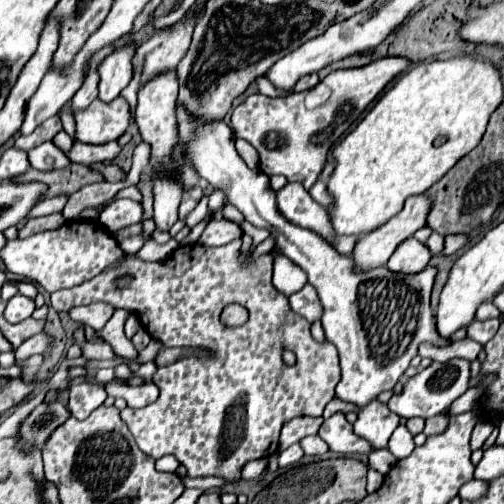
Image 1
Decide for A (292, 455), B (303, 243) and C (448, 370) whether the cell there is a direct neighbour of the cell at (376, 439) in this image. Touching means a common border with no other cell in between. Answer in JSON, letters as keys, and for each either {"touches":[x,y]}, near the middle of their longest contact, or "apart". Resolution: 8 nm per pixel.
{"A":"apart","B":{"touches":[368,403]},"C":{"touches":[393,411]}}

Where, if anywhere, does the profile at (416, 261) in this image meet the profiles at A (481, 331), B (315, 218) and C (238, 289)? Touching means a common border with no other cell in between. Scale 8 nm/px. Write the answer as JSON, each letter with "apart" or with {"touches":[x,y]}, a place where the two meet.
{"A":"apart","B":"apart","C":"apart"}

